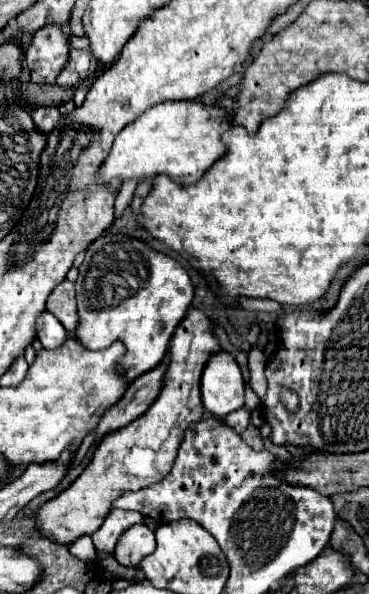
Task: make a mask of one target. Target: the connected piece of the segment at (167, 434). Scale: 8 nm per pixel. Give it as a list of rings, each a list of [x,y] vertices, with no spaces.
[[[189,309],[183,323],[175,329],[169,343],[169,365],[163,375],[159,397],[143,417],[137,417],[127,427],[103,437],[91,463],[85,471],[55,499],[47,501],[37,513],[37,529],[57,543],[71,543],[81,535],[91,535],[111,509],[117,493],[137,491],[163,479],[175,461],[183,431],[189,423],[203,417],[201,403],[201,373],[211,355],[219,353],[221,345],[213,333],[213,323],[201,309]]]

